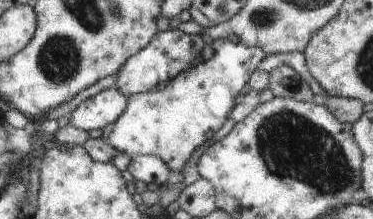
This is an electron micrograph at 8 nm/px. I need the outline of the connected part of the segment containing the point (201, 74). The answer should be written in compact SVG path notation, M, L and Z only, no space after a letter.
M228 38L217 40L212 58L199 59L163 86L129 96L128 106L114 124L109 143L132 159L138 155L158 156L171 170L180 173L192 152L228 120L236 96L266 56L261 48L236 44Z

